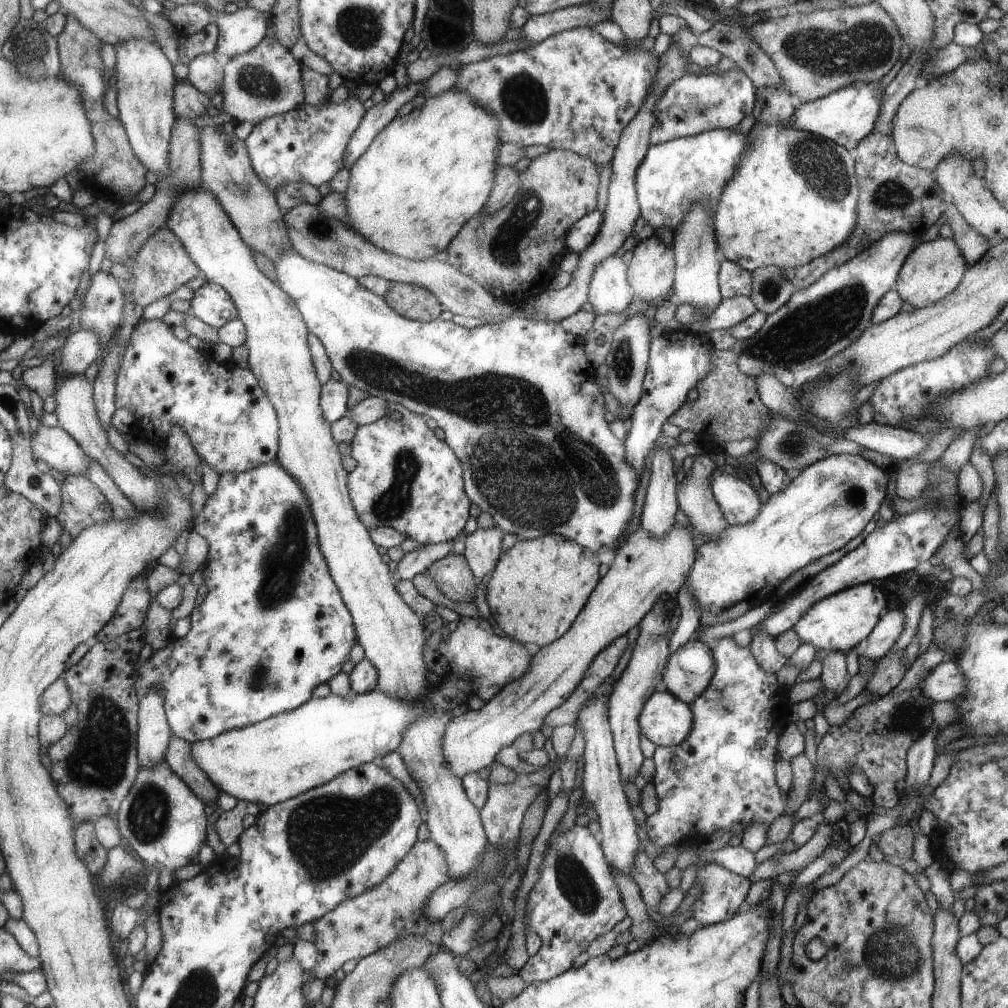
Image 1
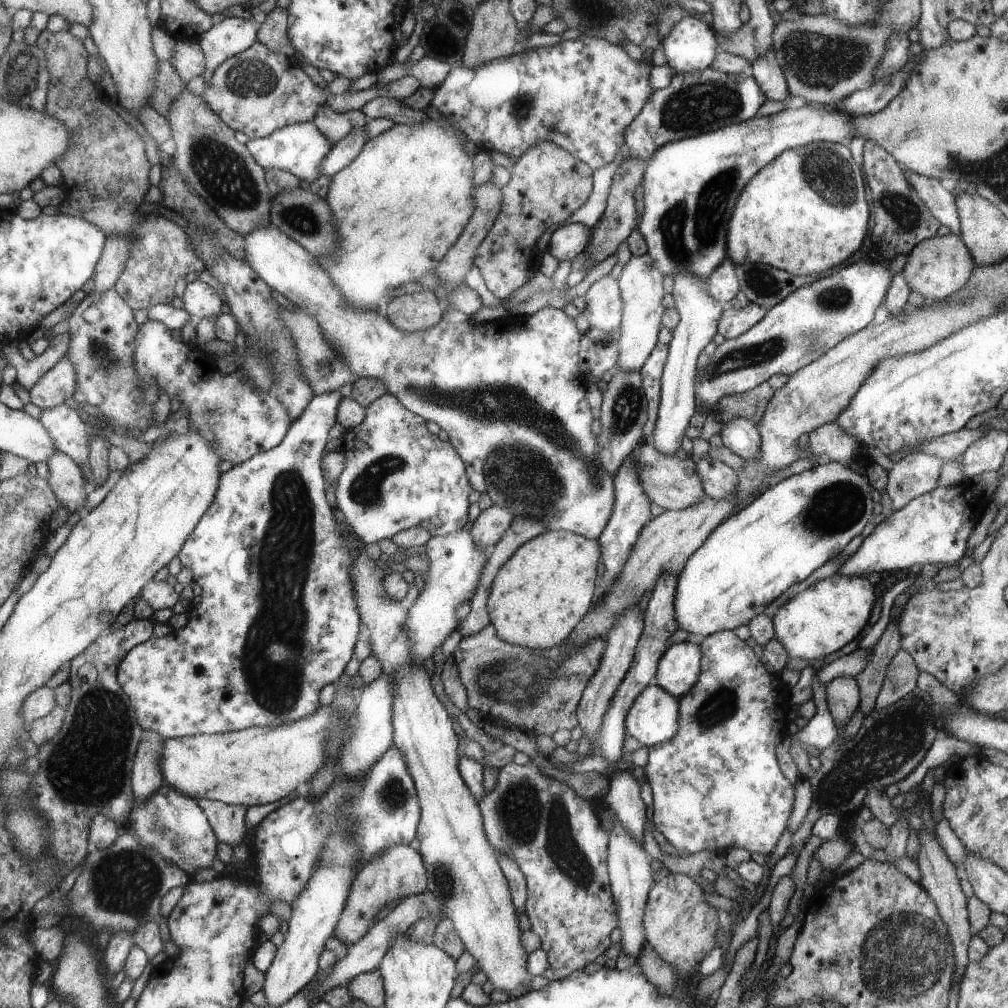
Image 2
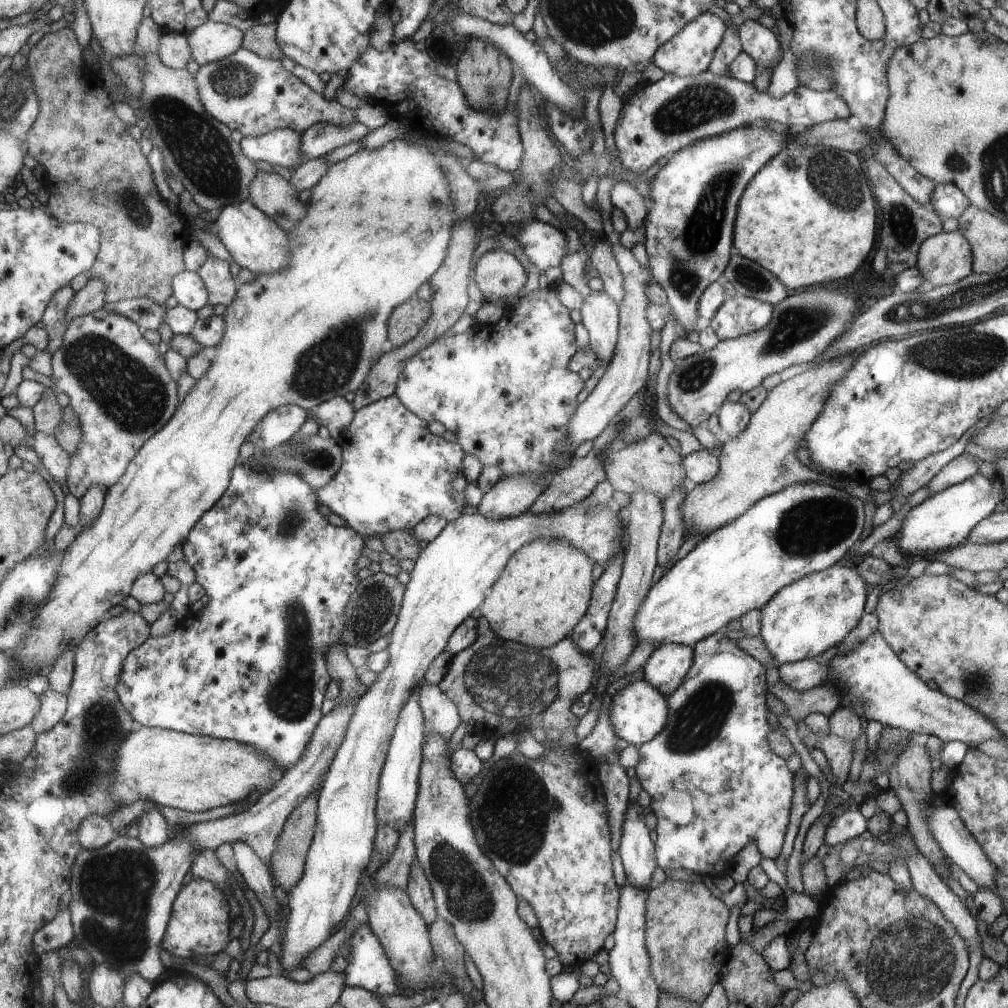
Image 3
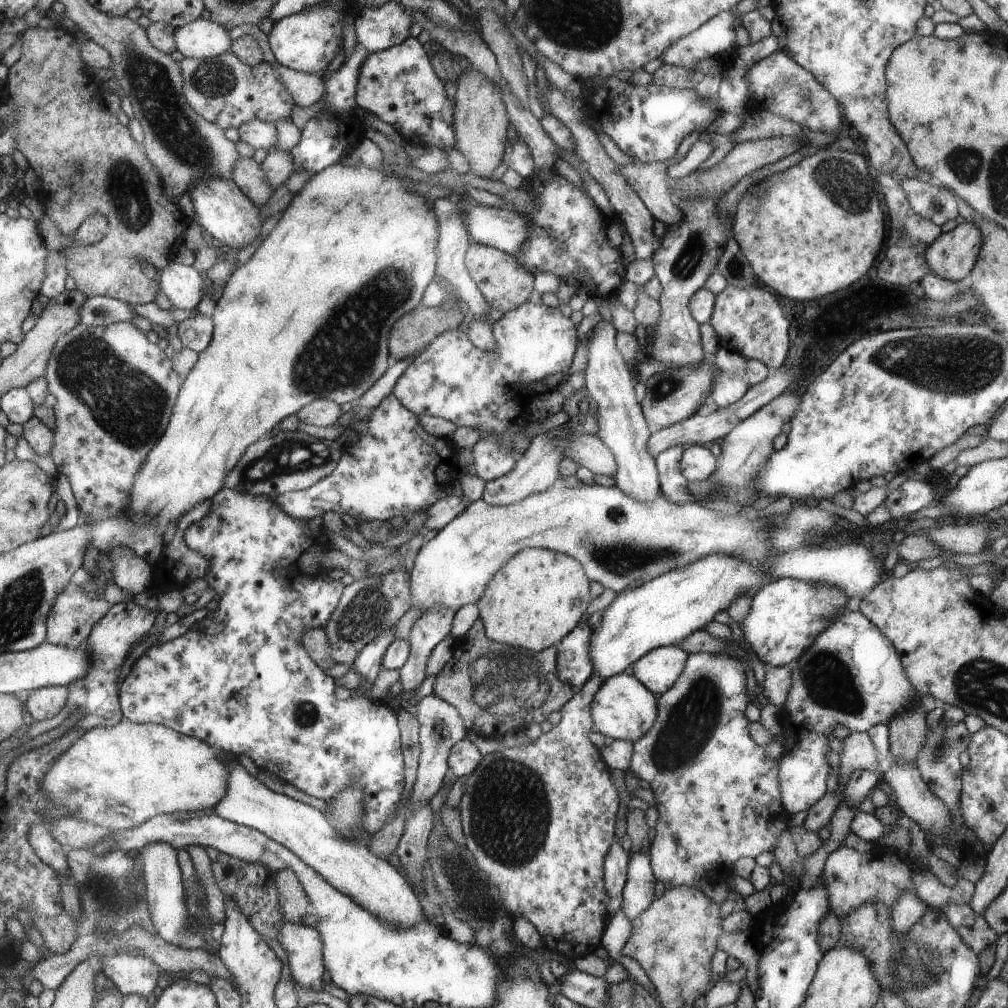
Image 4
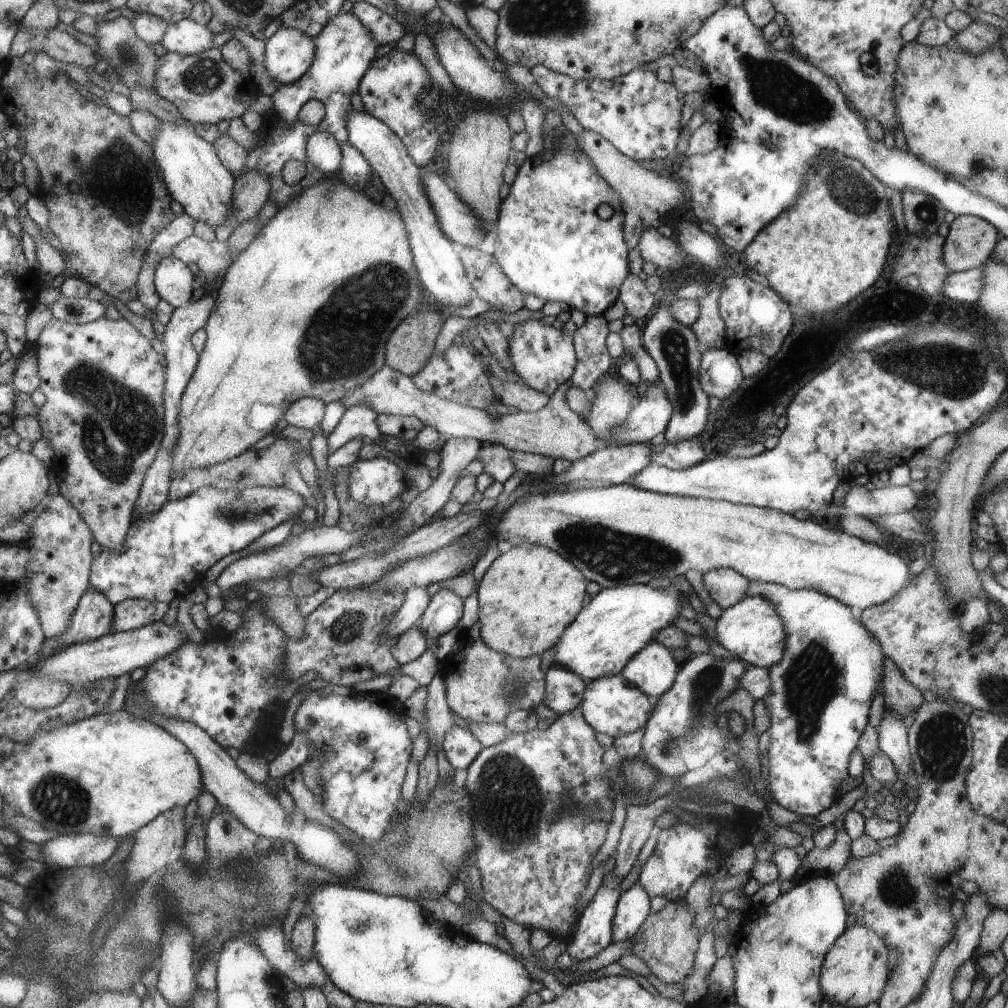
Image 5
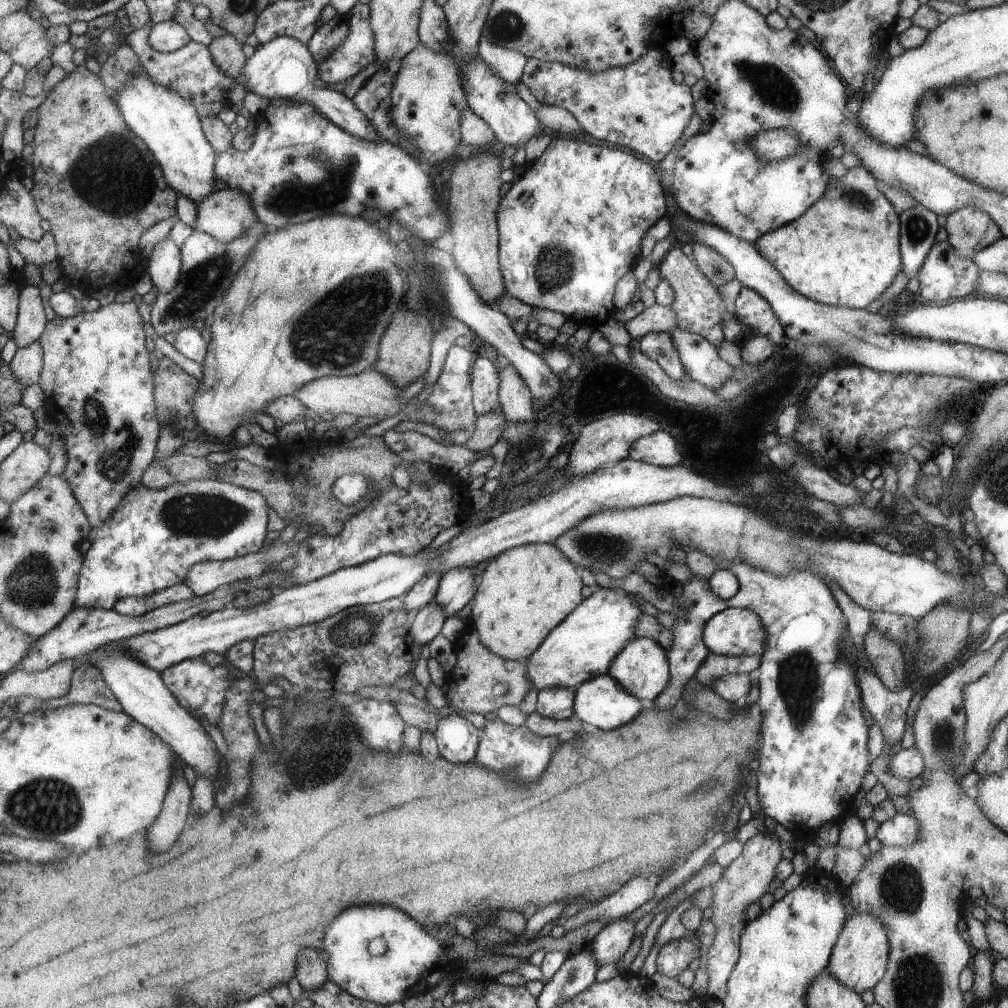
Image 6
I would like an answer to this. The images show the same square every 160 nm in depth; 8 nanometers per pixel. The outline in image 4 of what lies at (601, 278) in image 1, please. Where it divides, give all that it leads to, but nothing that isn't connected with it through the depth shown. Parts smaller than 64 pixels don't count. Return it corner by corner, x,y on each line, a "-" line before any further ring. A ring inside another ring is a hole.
593,298
586,301
581,312
586,317
592,316
596,322
589,344
588,366
584,370
585,390
588,398
592,398
589,400
596,406
595,411
600,424
597,436
614,453
617,462
617,473
614,478
616,487
638,501
653,501
661,494
661,484
655,456
648,452
648,439
653,429
647,423
642,407
634,395
637,378
618,350
615,341
618,330
611,322
601,318

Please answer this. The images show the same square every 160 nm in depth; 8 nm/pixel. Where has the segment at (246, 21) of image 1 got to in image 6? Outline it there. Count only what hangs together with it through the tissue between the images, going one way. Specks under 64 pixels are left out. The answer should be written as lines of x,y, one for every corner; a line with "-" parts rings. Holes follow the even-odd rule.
164,21
152,24
147,30
150,46
161,53
171,53
190,41
190,35
176,21

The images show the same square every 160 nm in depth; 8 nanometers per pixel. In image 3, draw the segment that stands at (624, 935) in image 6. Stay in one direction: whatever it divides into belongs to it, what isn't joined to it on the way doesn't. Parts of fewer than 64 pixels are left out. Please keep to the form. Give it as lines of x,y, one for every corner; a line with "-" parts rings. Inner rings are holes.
629,802
622,823
618,852
622,858
627,880
639,889
652,888
652,873
657,866
655,843
646,825
647,810
637,802

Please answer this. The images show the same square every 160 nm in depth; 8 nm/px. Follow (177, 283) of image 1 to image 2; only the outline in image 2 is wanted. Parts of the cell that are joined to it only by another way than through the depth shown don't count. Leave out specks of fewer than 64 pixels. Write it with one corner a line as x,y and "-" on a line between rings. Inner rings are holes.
70,28
51,33
44,29
37,39
38,46
45,52
47,69
49,70
51,81
47,94
47,108
44,109
52,116
55,116
61,123
69,129
69,136
72,143
69,150
61,159
57,160
57,167
62,174
62,188
65,190
65,201
59,206
60,214
82,217
90,221
98,228
106,232
106,236
124,237
130,244
130,256
127,260
125,271
115,284
115,291
135,309
149,308
157,304
171,304
174,300
174,286
180,278
192,278
196,273
205,270
205,264
201,258
193,251
189,242
186,242
184,230
178,224
166,222
163,216
150,215
141,217
137,213
137,208
144,202
144,194
148,192
148,172
150,164
146,160
144,152
144,140
142,136
130,128
128,122
124,122
116,110
102,102
102,96
92,80
86,76
86,64
88,64
88,52
82,44
82,40
70,34

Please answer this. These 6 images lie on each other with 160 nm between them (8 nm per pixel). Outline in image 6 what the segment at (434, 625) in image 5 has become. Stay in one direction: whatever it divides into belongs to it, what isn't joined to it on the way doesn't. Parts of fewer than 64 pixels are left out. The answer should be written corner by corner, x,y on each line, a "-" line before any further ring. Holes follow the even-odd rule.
475,567
472,569
454,569
441,576
434,600
444,611
446,619
456,616
472,600
479,582
479,578
474,577
474,569

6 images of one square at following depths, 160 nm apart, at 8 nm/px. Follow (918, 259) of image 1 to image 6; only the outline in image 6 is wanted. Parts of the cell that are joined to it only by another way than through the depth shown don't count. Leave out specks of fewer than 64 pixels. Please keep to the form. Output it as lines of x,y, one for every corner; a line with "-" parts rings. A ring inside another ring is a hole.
972,205
950,213
945,228
950,246
960,258
969,261
1003,236
992,217

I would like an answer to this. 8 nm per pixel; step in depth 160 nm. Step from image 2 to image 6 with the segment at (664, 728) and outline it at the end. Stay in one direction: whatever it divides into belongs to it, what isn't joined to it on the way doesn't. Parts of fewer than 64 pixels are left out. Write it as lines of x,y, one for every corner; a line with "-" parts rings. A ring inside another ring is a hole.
609,674
600,675
592,678
588,682
575,687
574,714
578,716
577,720
592,724
600,730
614,730
622,724
628,724
634,720
642,708
644,701
630,693
619,681
614,680

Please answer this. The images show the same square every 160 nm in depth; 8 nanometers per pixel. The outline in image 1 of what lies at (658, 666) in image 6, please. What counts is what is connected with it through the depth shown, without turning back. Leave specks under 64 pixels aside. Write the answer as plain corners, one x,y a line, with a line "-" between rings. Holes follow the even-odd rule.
692,638
667,658
663,681
668,692
691,705
716,674
716,658
705,642

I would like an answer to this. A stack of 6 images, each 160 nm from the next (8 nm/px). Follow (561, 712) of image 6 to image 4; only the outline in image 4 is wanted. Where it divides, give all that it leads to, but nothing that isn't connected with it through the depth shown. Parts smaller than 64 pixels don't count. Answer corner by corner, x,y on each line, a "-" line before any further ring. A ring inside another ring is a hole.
587,622
577,624
576,630
566,635
558,646
557,663
561,679
576,690
591,677
591,637
593,630

